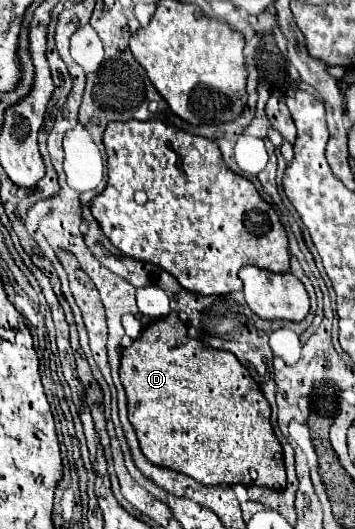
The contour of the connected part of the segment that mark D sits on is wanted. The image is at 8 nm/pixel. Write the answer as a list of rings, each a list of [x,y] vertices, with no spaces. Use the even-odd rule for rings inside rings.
[[[173,311],[169,317],[153,321],[143,337],[135,339],[121,357],[121,383],[129,399],[129,421],[135,427],[137,439],[141,431],[143,455],[167,469],[185,473],[203,485],[261,485],[269,489],[285,489],[283,449],[277,441],[269,415],[269,403],[261,387],[249,377],[249,371],[229,351],[213,349],[195,337],[189,337],[185,323]]]

